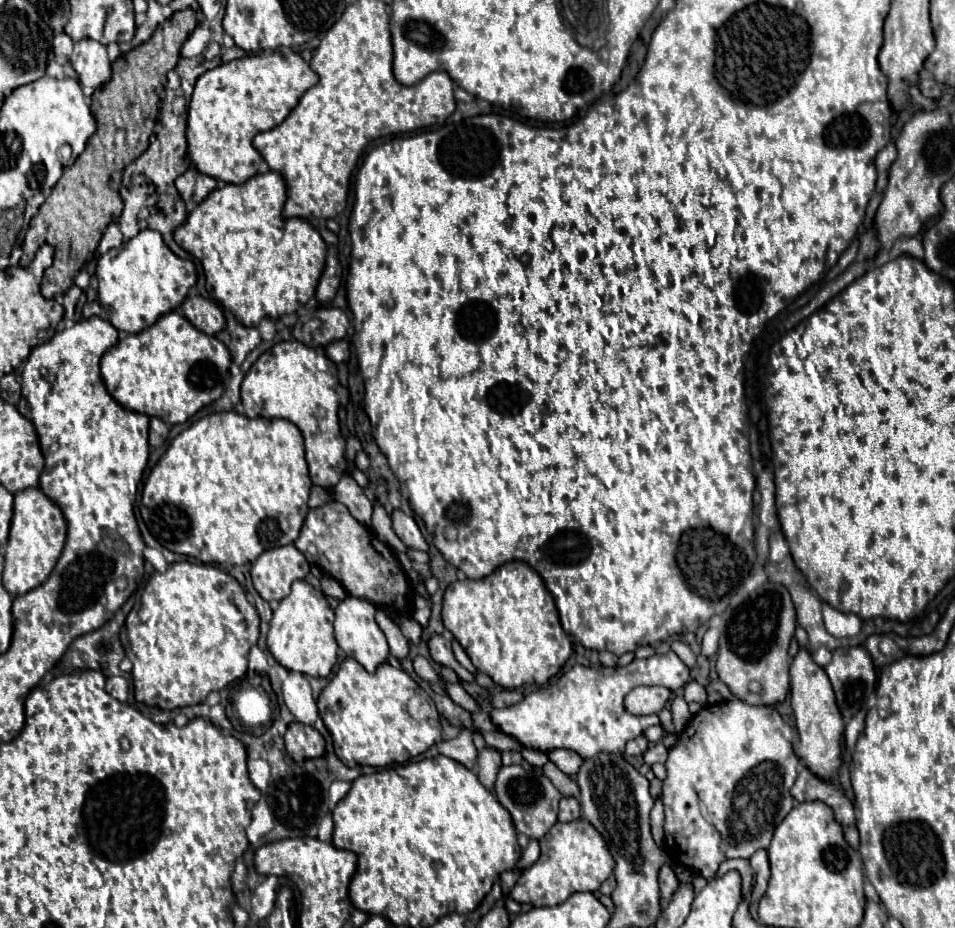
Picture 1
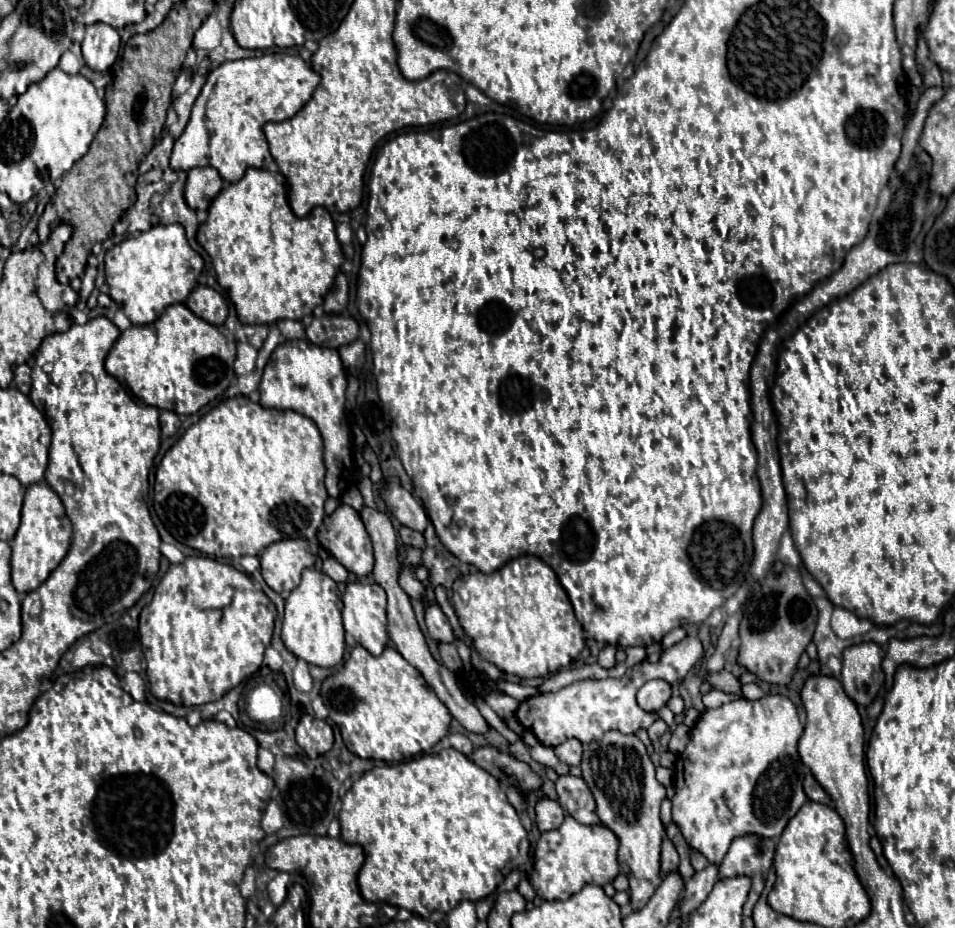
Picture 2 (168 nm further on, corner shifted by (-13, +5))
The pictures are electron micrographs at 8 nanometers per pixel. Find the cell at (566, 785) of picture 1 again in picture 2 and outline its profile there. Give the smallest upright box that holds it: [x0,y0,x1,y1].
[530,745,570,775]

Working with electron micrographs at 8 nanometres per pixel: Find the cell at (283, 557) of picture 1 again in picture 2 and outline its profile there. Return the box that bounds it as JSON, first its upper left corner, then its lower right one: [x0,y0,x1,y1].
[260,539,318,591]

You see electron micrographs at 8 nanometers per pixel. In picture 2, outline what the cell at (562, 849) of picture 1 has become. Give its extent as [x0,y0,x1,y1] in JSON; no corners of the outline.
[530,815,620,901]

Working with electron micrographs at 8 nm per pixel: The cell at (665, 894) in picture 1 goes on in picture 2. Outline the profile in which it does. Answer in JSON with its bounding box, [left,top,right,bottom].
[662,839,680,875]

